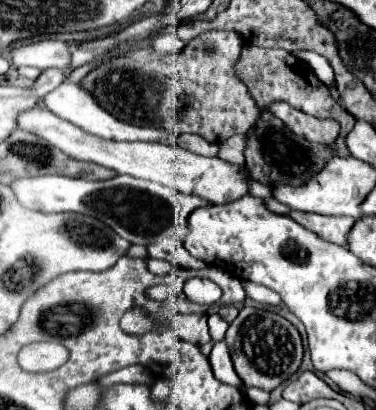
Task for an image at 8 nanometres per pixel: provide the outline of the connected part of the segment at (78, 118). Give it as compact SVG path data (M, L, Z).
M61 84L57 90L49 92L45 96L45 106L57 114L59 118L65 118L69 120L71 124L83 128L85 132L89 134L95 134L95 136L101 136L101 138L107 138L107 140L127 140L127 142L133 142L133 140L143 140L143 142L159 142L161 138L165 138L167 134L161 130L161 128L149 128L149 126L129 126L125 122L117 122L113 116L109 116L109 112L105 112L91 96L89 92L85 92L79 84Z

